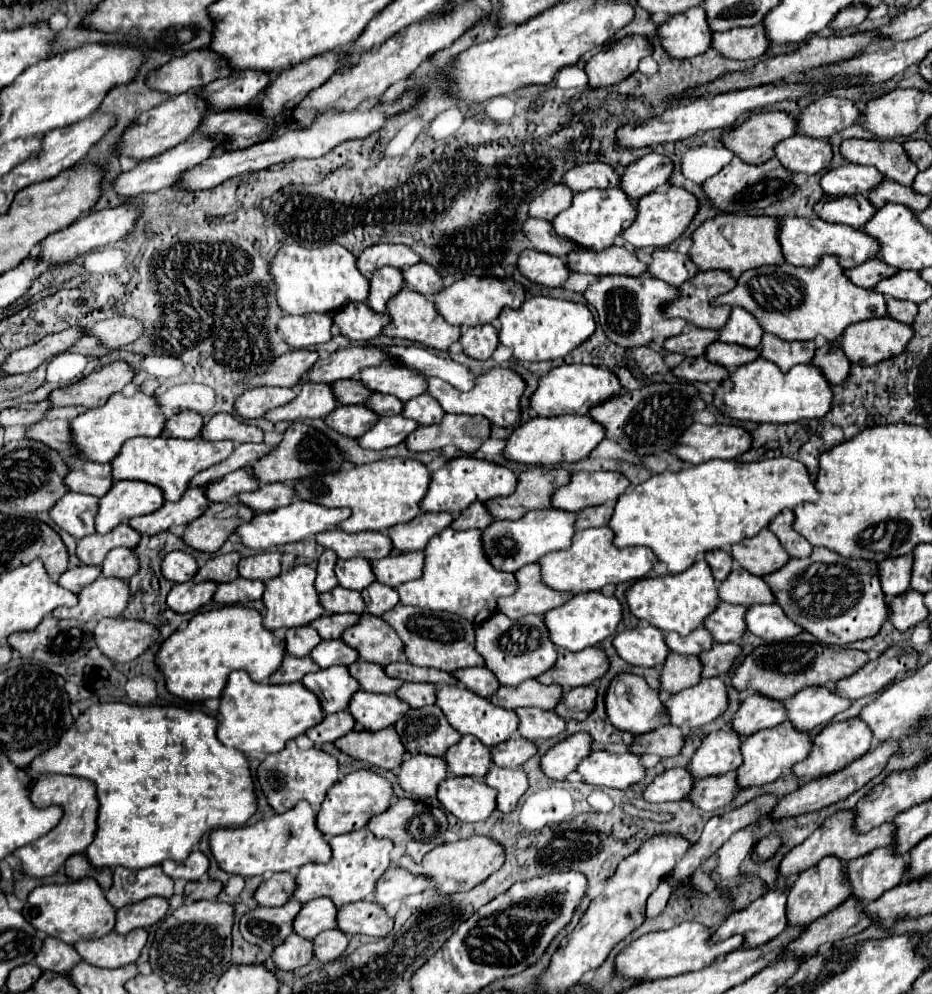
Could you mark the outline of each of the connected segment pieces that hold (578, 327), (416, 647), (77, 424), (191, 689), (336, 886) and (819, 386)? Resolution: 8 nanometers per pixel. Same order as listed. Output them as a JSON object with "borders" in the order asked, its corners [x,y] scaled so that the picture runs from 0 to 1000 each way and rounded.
{"borders":[[[[590,298],[567,300],[554,312],[543,308],[534,318],[534,322],[536,322],[536,332],[534,332],[536,346],[549,350],[552,360],[567,362],[567,364],[605,360],[607,356],[618,352],[618,348],[629,344],[639,332],[637,318],[629,306],[599,302]]],[[[425,608],[410,622],[431,642],[436,650],[433,652],[436,664],[444,670],[459,670],[483,678],[502,670],[519,670],[519,662],[515,662],[515,658],[511,658],[511,652],[509,652],[509,642],[511,642],[509,628],[504,628],[500,622],[494,622],[491,618],[461,616],[461,614],[451,614],[446,610]]],[[[148,392],[144,398],[120,396],[120,400],[109,410],[99,410],[82,419],[75,427],[79,445],[88,455],[86,461],[99,465],[120,465],[120,461],[129,457],[129,449],[133,449],[135,443],[144,439],[172,439],[178,429],[178,419],[167,398]]],[[[238,610],[210,618],[197,634],[176,644],[167,666],[178,680],[180,696],[197,704],[215,706],[236,702],[245,678],[251,674],[264,674],[270,684],[285,686],[300,672],[305,658],[307,646],[281,630],[281,618],[277,614],[266,610]]],[[[382,835],[378,839],[356,841],[352,843],[352,849],[356,851],[356,865],[350,869],[324,871],[318,879],[320,893],[313,903],[326,909],[337,903],[352,901],[363,913],[373,907],[397,903],[399,895],[403,893],[403,883],[408,883],[408,879],[412,879],[412,875],[416,875],[418,871],[418,857],[423,849],[414,843],[406,845],[397,835]]],[[[813,360],[803,368],[794,368],[783,376],[783,390],[775,396],[770,412],[788,423],[803,423],[811,427],[820,425],[856,425],[882,421],[893,408],[893,386],[880,376],[878,368],[863,366],[839,374],[822,360]]]]}

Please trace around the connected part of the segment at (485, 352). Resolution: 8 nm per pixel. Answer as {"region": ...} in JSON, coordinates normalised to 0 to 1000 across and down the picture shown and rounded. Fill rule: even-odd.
{"region":[[[515,326],[515,328],[502,330],[494,338],[494,344],[502,358],[506,358],[511,362],[524,362],[534,348],[532,330],[528,326]]]}

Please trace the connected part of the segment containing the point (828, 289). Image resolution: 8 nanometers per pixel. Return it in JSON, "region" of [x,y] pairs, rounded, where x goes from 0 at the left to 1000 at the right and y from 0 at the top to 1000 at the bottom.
{"region":[[[884,258],[876,268],[871,270],[854,270],[850,266],[837,266],[837,268],[815,268],[809,272],[798,274],[792,280],[792,286],[788,292],[770,298],[764,306],[781,306],[781,308],[796,308],[803,314],[807,314],[815,328],[826,334],[837,338],[839,342],[873,342],[876,338],[884,338],[886,342],[899,342],[906,332],[912,326],[940,320],[940,318],[951,318],[951,302],[946,296],[940,296],[938,292],[923,290],[910,282],[906,276],[906,270],[899,266],[897,260]]]}

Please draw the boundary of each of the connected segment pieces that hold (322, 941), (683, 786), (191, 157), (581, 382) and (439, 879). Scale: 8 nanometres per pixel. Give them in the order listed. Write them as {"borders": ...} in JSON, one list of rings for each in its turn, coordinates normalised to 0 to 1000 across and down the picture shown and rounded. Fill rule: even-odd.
{"borders":[[[[358,934],[341,940],[335,948],[337,948],[337,962],[343,968],[356,968],[369,960],[376,946],[371,940],[365,940],[365,936]]],[[[719,773],[712,779],[704,781],[704,785],[691,795],[691,803],[695,807],[717,807],[732,805],[742,795],[747,783],[738,781],[738,773]]],[[[206,137],[202,139],[200,143],[195,143],[193,147],[187,147],[185,151],[178,151],[176,155],[170,155],[165,159],[159,159],[155,163],[148,163],[142,171],[137,173],[129,173],[124,177],[124,181],[120,183],[120,191],[129,197],[129,199],[144,199],[144,197],[150,197],[150,195],[159,195],[159,193],[167,193],[172,189],[180,189],[185,187],[193,175],[210,165],[215,165],[217,161],[225,159],[227,157],[227,151],[232,149],[232,145],[236,143],[238,139],[217,139],[217,137]]],[[[609,366],[590,372],[588,378],[579,380],[577,392],[569,400],[569,408],[577,419],[603,419],[603,416],[618,416],[627,419],[633,414],[635,408],[667,396],[667,386],[657,372],[648,372],[646,368],[631,368],[631,366]]],[[[509,839],[500,845],[491,845],[485,849],[474,849],[468,851],[464,857],[457,859],[453,867],[444,867],[442,863],[433,861],[427,865],[429,871],[440,875],[442,879],[457,879],[468,885],[468,891],[474,899],[487,899],[487,897],[500,897],[506,895],[511,889],[519,887],[526,879],[536,875],[541,869],[541,853],[526,841],[515,841]]]]}

